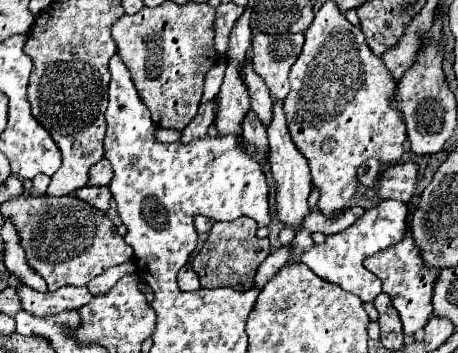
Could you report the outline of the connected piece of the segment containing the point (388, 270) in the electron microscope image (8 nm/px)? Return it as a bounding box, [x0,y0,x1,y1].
[364,225,440,335]

